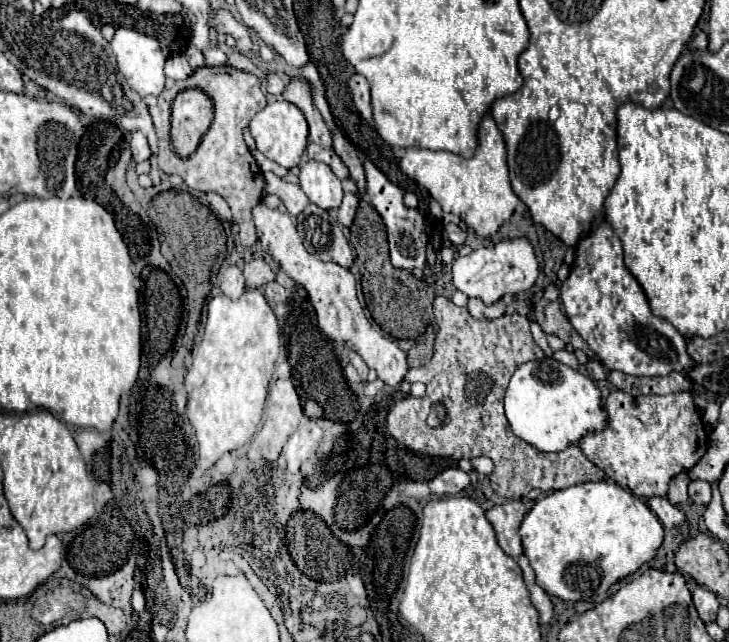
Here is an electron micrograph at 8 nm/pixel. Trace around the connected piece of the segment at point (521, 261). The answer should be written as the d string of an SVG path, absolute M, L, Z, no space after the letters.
M526 237L502 239L498 243L480 245L466 257L456 257L452 263L452 283L468 297L482 299L486 305L500 301L506 295L518 295L528 291L538 277L538 261L534 247Z

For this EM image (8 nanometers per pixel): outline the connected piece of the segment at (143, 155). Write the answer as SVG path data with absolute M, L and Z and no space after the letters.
M134 133L132 137L132 157L136 163L140 161L146 161L150 159L150 145L148 145L148 139L142 135L142 133Z

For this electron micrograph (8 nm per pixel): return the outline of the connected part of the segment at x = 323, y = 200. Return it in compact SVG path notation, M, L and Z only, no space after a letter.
M308 159L300 165L300 187L320 209L336 209L342 203L342 185L326 163Z

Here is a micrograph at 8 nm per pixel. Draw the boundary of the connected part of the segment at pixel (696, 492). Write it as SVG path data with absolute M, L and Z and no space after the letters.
M692 481L688 485L688 495L694 505L708 505L710 497L712 497L710 483L708 481Z

